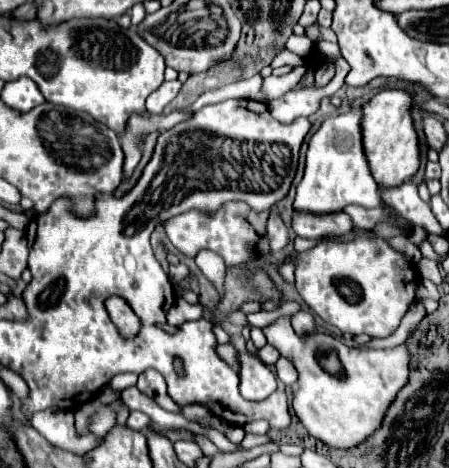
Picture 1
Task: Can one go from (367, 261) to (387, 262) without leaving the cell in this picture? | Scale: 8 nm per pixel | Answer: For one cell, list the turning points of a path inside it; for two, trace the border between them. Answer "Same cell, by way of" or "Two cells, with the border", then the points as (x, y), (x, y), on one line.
Same cell, by way of (374, 268)

